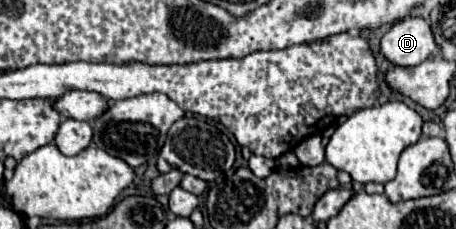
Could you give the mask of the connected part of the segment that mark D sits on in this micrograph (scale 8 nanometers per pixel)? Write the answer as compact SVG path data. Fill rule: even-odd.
M414 16L398 20L380 40L380 54L394 66L418 66L438 52L430 26Z

